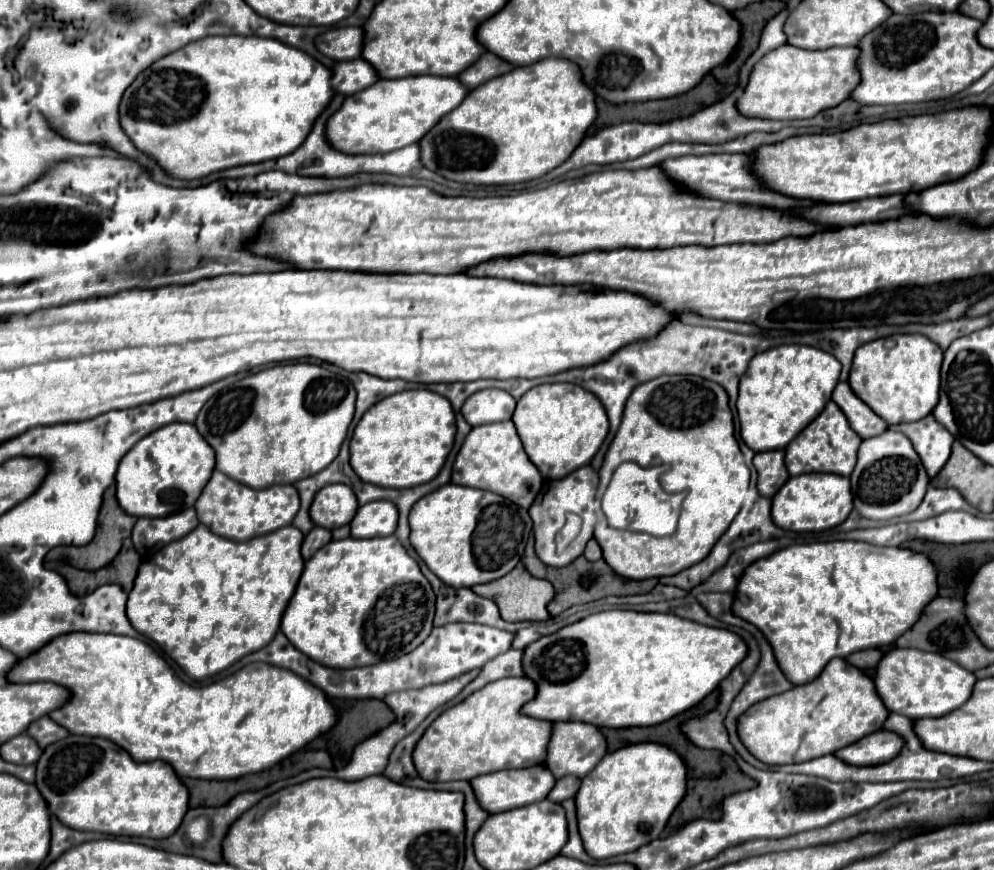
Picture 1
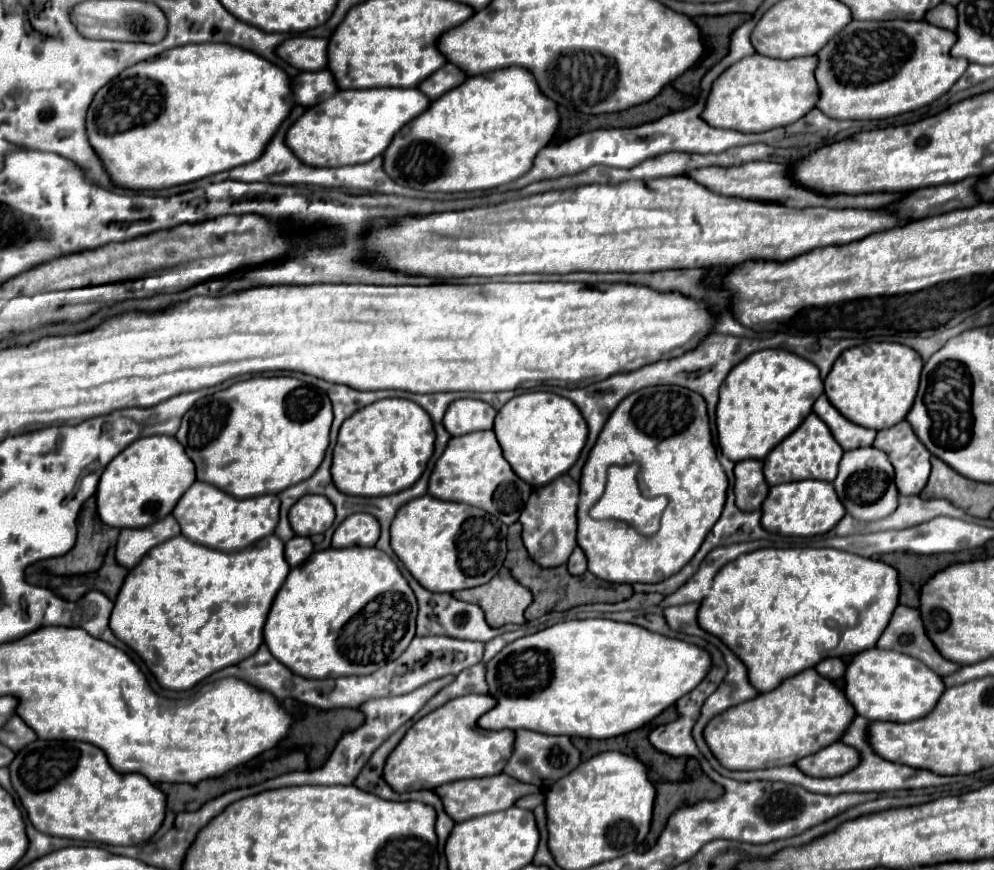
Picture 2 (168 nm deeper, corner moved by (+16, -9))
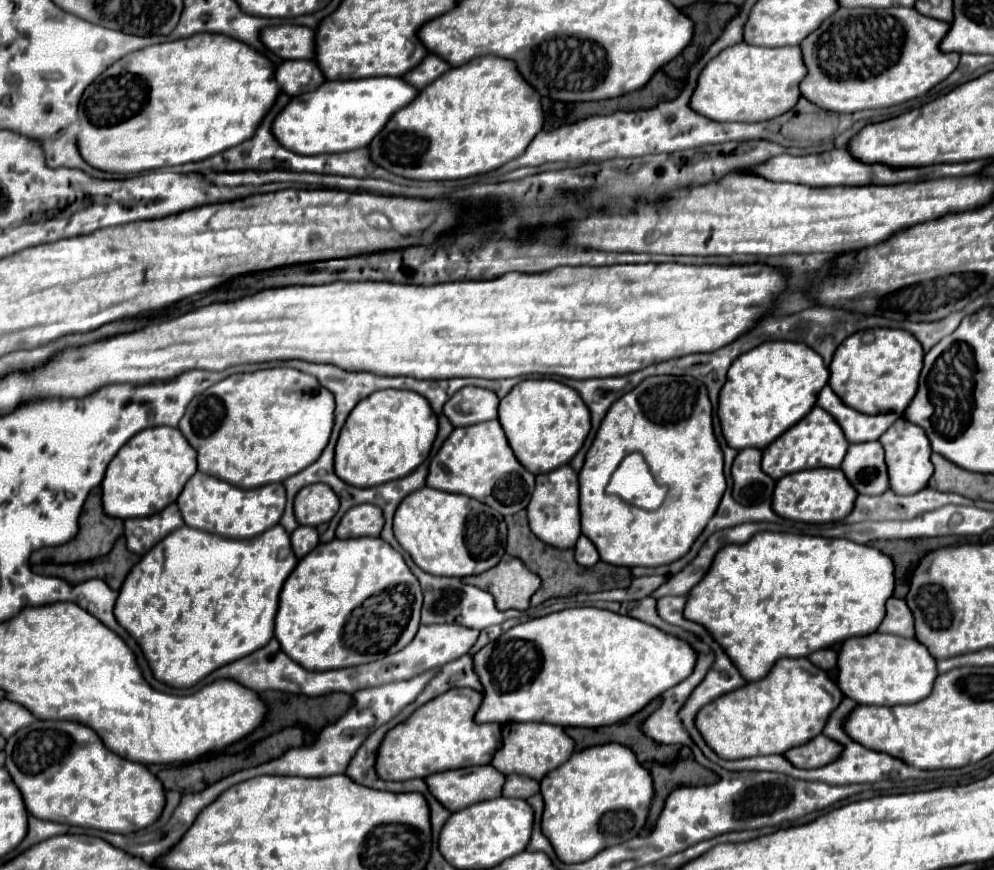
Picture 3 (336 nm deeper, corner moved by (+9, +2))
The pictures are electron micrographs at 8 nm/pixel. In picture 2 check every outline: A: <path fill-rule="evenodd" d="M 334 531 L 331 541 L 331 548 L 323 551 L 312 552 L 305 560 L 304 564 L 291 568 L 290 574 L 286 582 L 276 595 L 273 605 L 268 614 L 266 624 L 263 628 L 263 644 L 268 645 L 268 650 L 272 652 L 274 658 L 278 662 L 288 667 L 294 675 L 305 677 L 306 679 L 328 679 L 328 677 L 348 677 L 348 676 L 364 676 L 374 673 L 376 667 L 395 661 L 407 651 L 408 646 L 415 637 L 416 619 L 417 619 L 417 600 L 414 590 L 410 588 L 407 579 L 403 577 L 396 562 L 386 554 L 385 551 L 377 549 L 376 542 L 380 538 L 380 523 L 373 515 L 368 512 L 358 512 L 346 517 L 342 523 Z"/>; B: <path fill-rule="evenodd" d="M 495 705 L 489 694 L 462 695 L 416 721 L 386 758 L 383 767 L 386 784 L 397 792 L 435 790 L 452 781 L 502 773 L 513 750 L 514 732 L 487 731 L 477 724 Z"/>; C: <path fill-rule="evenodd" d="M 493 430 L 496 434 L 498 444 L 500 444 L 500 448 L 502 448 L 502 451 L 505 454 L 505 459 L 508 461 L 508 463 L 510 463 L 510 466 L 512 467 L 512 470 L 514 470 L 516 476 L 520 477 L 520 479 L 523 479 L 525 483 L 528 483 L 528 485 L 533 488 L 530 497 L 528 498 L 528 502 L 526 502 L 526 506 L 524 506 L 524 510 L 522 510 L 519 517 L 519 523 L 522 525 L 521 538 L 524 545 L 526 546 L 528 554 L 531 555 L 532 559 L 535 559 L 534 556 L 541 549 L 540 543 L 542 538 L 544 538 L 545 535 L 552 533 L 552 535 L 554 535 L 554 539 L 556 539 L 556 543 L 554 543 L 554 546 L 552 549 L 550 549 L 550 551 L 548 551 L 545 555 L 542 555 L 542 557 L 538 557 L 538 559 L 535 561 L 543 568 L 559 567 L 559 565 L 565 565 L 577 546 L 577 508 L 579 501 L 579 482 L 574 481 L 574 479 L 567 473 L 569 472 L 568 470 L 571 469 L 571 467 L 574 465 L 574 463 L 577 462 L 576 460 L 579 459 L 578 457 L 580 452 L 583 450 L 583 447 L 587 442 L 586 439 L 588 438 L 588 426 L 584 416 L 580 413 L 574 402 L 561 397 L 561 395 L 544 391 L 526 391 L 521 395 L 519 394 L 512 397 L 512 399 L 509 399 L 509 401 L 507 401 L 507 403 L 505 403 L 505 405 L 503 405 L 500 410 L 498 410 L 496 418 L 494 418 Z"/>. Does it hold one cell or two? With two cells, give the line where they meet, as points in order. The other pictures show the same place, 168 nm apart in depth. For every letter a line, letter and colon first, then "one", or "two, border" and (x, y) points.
A: two, border (374, 546), (353, 545), (331, 548)
B: one
C: two, border (566, 474), (564, 473), (542, 486), (533, 488)

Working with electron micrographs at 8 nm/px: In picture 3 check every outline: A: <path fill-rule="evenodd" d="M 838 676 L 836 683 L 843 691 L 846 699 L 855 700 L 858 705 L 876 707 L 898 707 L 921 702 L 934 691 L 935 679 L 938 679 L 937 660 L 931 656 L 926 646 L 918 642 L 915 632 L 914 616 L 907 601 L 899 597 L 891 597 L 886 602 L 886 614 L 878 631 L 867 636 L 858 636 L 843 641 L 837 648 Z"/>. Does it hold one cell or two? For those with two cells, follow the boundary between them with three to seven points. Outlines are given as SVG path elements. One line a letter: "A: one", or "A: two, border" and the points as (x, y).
A: two, border (877, 631), (896, 635), (915, 639)

